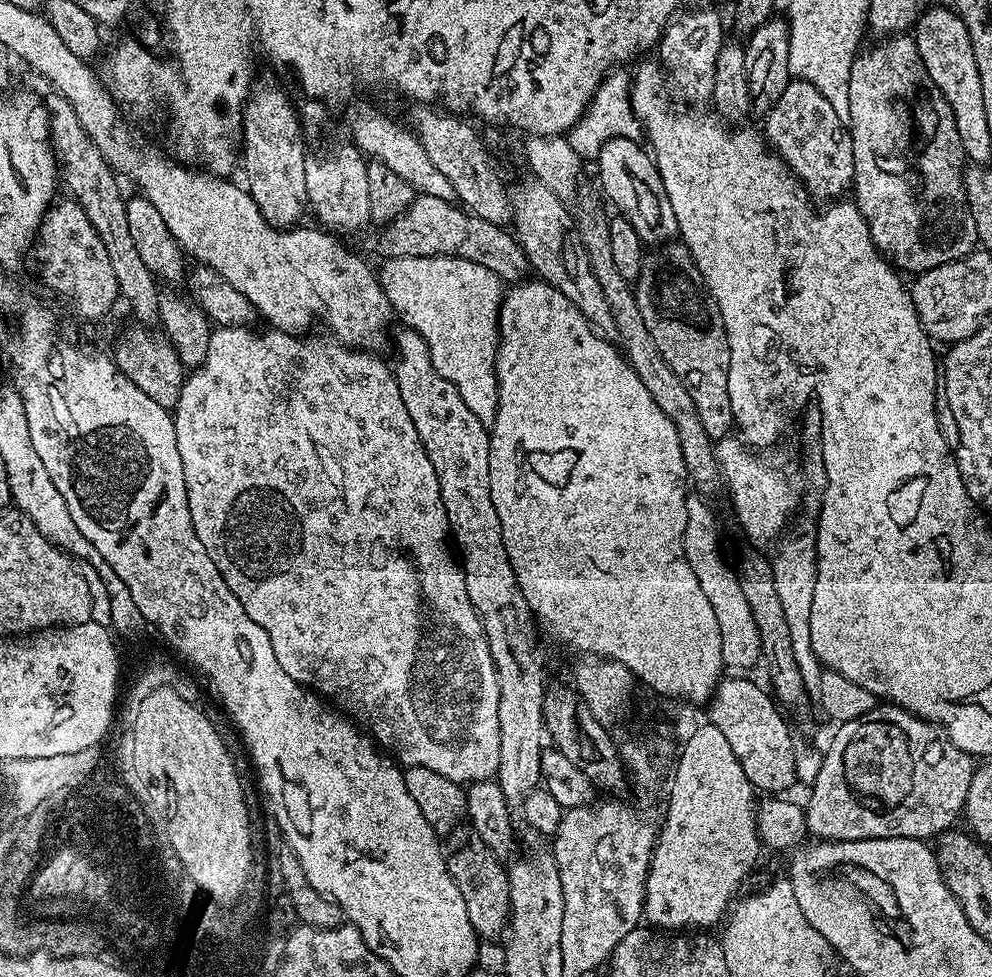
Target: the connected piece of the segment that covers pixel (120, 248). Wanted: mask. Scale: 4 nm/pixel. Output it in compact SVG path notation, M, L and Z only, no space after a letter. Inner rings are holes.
M56 98L52 108L50 104L50 139L52 151L55 152L59 167L62 169L62 180L68 183L71 199L86 214L90 226L98 234L102 246L106 246L106 254L110 254L110 266L114 266L114 278L118 278L120 296L132 307L139 323L152 326L160 319L161 293L156 290L157 279L150 270L146 270L146 262L138 255L130 235L130 222L126 222L126 196L120 193L121 181L117 173L102 158L98 146L90 142L86 130L78 122L72 107L63 98Z

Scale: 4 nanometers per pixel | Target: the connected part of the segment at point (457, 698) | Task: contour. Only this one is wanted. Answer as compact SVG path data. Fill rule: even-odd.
M220 326L213 331L206 358L197 368L191 369L190 375L184 381L182 394L174 409L178 454L182 454L182 474L186 474L186 494L190 506L190 518L194 522L194 530L198 534L199 540L202 541L202 546L206 546L206 554L210 554L210 558L214 558L214 566L218 566L218 574L222 574L226 586L230 586L234 598L238 598L238 602L242 602L246 614L250 614L250 618L254 618L254 622L258 622L258 626L262 626L262 630L266 630L266 634L270 638L270 646L274 646L274 655L278 657L278 663L282 666L282 670L286 670L286 674L290 674L290 678L294 678L305 688L319 694L325 701L331 702L341 713L351 717L357 725L367 729L374 737L375 743L385 753L395 757L404 768L425 767L426 770L434 770L434 774L442 774L442 778L450 778L455 784L461 786L467 786L478 780L493 779L498 770L498 750L500 749L498 674L494 670L494 658L490 658L490 646L486 642L484 627L470 602L470 594L466 594L466 578L463 567L454 555L454 548L450 543L448 515L444 509L442 494L438 486L438 474L434 474L434 466L418 438L418 430L414 430L414 421L410 419L410 414L406 410L406 402L402 402L402 394L398 390L395 371L389 365L387 368L379 360L381 358L379 355L367 350L353 350L335 338L303 340L305 338L303 335L290 332L279 330L251 332L251 330L252 328L248 326Z

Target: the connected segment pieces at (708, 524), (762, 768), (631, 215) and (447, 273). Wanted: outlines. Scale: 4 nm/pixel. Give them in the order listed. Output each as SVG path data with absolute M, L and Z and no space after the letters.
M689 495L686 502L686 534L684 535L684 553L690 562L690 570L698 573L698 586L702 586L702 594L710 598L710 606L714 606L714 618L718 618L718 630L722 630L722 658L725 665L732 670L752 668L761 663L760 635L754 622L754 614L750 614L750 602L746 602L746 594L742 594L740 579L736 577L736 569L731 563L724 561L720 553L720 528L716 525L716 516L708 504L703 504L701 497Z
M740 674L733 676L736 676L733 680L721 679L713 692L710 722L722 730L722 738L730 742L730 750L734 750L734 758L738 758L753 789L768 792L764 794L788 794L798 784L795 772L797 745L792 742L792 732L784 721L785 713L778 707L777 701L767 691L764 693L754 681L743 680Z
M614 138L606 142L594 164L600 167L599 191L616 203L615 211L638 230L638 238L645 246L659 246L677 239L680 227L678 218L674 218L674 206L670 206L670 198L666 198L664 183L651 151L640 140Z
M393 256L378 268L380 285L392 304L393 313L404 319L426 342L434 370L442 374L462 394L462 402L474 410L474 418L486 426L496 421L498 410L498 382L496 381L496 348L500 344L500 304L504 300L505 285L486 266L470 262L461 256Z

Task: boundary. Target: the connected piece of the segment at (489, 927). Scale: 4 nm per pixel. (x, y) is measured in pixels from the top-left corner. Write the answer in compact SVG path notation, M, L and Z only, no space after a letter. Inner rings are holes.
M471 838L453 856L447 857L448 869L454 878L454 886L462 890L466 901L466 914L470 914L470 926L481 941L496 940L505 935L510 915L510 882L508 868L501 857L495 856L478 838Z

